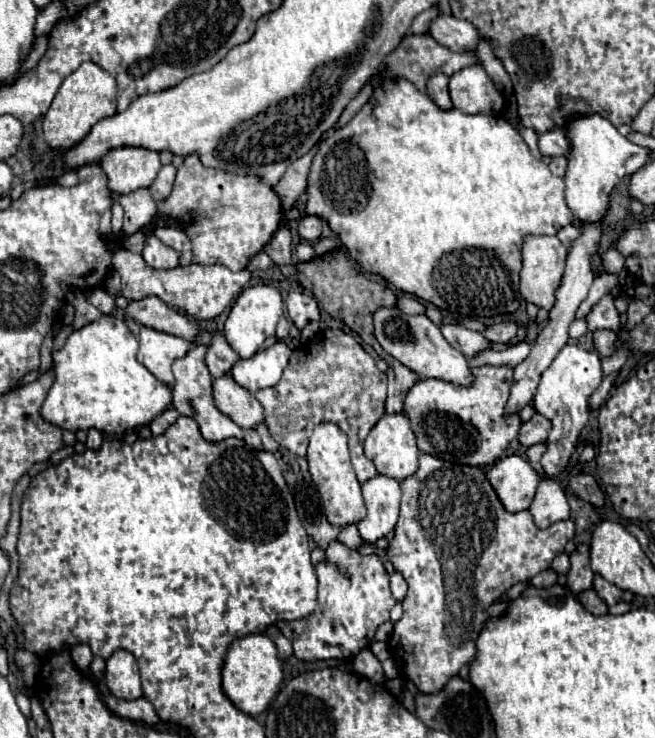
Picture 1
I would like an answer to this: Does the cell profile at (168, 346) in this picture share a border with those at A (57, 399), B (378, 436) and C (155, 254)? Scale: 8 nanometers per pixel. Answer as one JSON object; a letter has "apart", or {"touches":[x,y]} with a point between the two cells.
{"A":{"touches":[146,367]},"B":"apart","C":"apart"}

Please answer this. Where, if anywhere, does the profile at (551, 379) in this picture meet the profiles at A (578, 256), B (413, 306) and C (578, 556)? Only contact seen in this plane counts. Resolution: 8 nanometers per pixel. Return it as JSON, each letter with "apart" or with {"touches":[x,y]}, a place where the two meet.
{"A":{"touches":[543,371]},"B":"apart","C":"apart"}

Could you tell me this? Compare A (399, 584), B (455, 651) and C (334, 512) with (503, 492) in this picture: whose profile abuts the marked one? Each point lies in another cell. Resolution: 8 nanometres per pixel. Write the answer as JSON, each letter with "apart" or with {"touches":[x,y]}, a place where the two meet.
{"A":"apart","B":{"touches":[499,499]},"C":"apart"}

